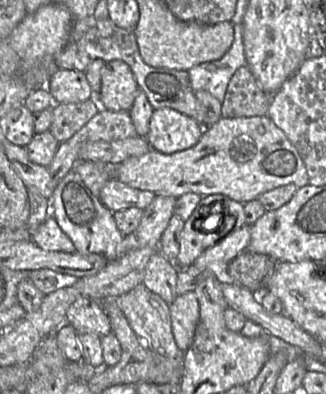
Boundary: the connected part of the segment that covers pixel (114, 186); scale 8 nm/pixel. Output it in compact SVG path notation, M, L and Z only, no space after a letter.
M117 178L109 179L102 187L98 198L111 212L136 207L144 210L155 198L156 194L130 187Z

